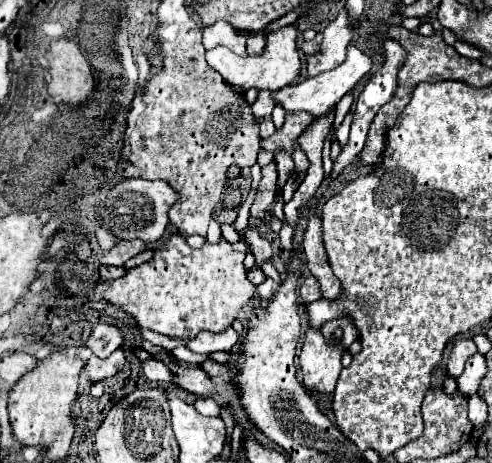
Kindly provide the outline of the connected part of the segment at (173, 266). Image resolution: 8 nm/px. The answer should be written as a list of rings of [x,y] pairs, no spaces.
[[[172,235],[164,247],[154,251],[152,261],[128,269],[124,277],[114,279],[102,297],[126,309],[142,329],[168,337],[186,339],[202,329],[220,333],[240,317],[244,305],[256,291],[256,285],[248,281],[242,265],[246,253],[248,247],[244,241],[234,245],[224,239],[218,245],[206,241],[202,249],[194,251],[188,247],[184,235]]]

